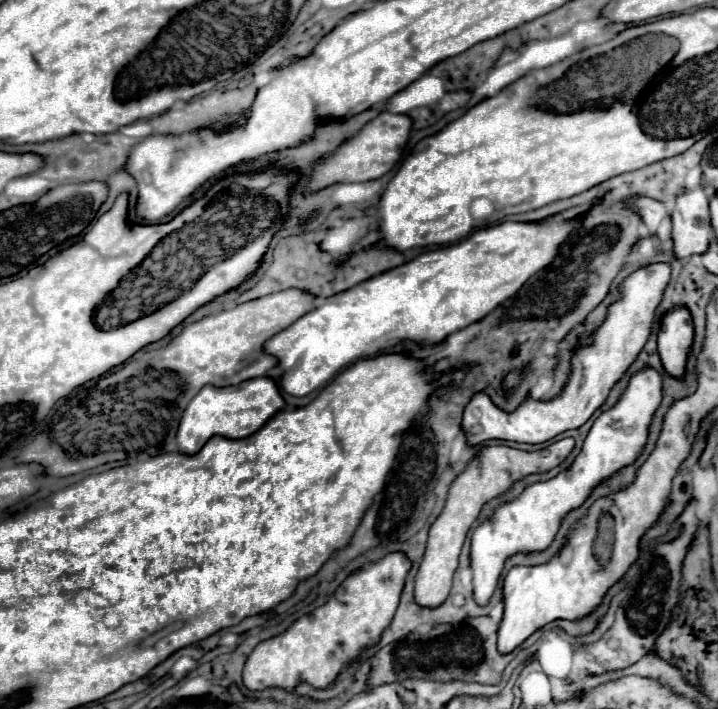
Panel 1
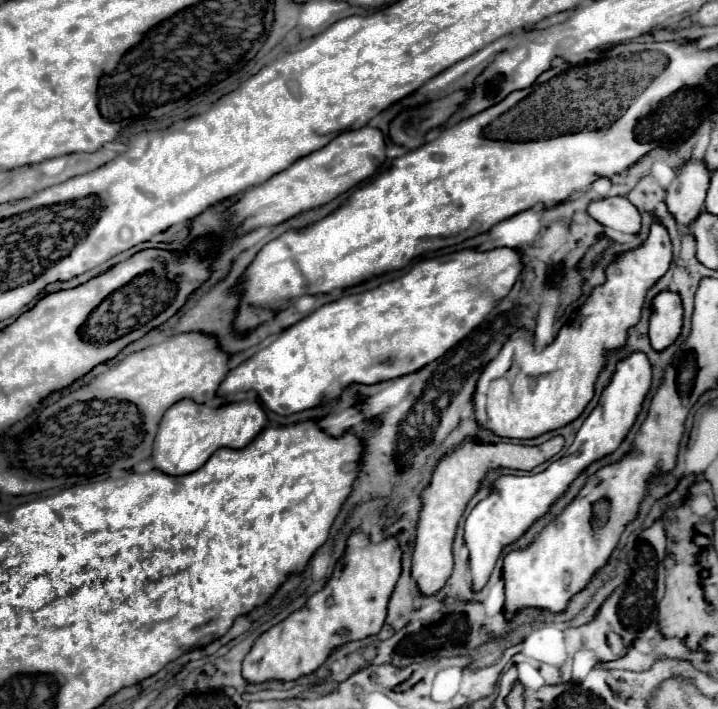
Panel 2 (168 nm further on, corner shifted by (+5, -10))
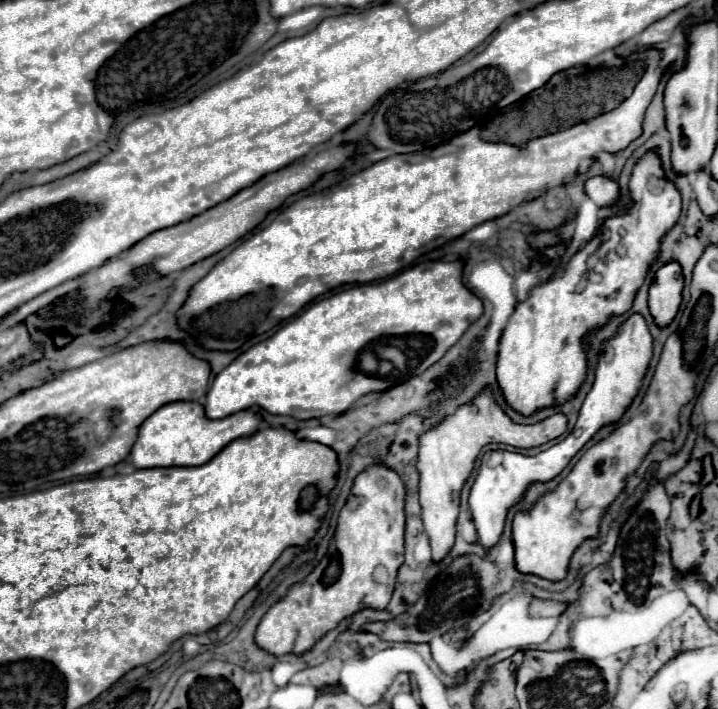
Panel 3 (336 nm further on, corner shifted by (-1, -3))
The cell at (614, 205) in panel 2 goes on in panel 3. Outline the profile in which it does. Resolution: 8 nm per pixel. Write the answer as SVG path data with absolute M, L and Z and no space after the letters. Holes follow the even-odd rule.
M591 177L585 183L585 193L597 207L613 207L621 199L619 185L607 177Z

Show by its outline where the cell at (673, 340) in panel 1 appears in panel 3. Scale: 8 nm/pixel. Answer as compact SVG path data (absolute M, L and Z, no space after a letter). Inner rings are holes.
M677 263L663 265L649 287L649 309L659 327L667 327L679 313L683 299L683 273Z

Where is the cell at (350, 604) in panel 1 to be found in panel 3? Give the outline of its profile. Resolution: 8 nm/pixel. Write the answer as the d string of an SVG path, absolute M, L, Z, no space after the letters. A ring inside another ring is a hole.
M371 465L371 469L359 473L351 495L339 513L339 525L329 551L305 581L293 585L289 593L265 613L255 633L257 647L275 657L287 653L303 655L343 619L367 607L379 611L385 609L395 587L397 571L403 565L403 501L405 487L395 471L383 465ZM333 552L341 557L341 575L333 583L325 583L323 571L329 565Z

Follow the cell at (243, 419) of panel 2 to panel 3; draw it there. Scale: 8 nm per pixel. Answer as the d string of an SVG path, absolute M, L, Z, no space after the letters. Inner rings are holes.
M175 401L157 409L139 429L139 439L133 445L131 461L135 467L179 467L179 465L203 465L213 459L227 443L239 437L253 435L263 417L251 409L237 411L223 419L209 419L205 407L197 401Z

